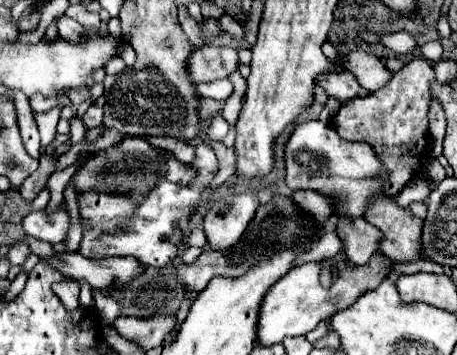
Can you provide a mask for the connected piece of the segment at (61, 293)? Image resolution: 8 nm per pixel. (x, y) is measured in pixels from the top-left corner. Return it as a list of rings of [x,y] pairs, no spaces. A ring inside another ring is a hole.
[[[63,281],[52,285],[54,293],[62,299],[66,309],[72,311],[79,306],[80,285],[76,281]]]

